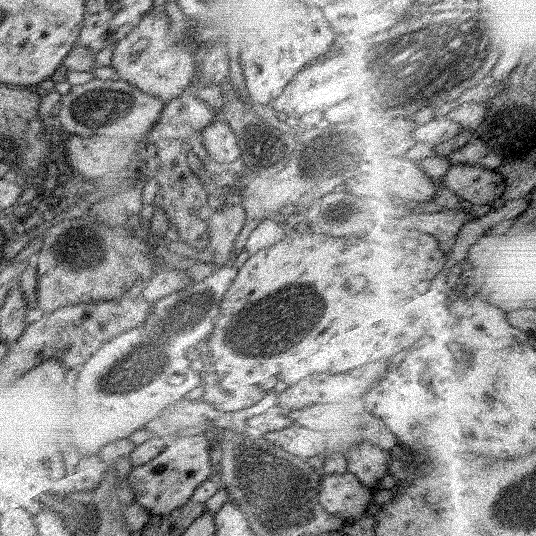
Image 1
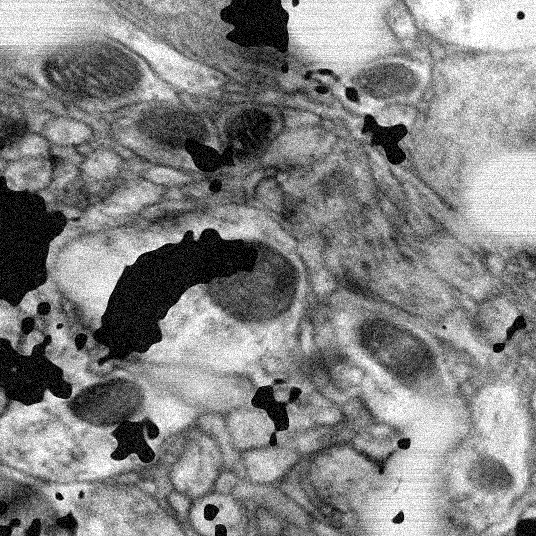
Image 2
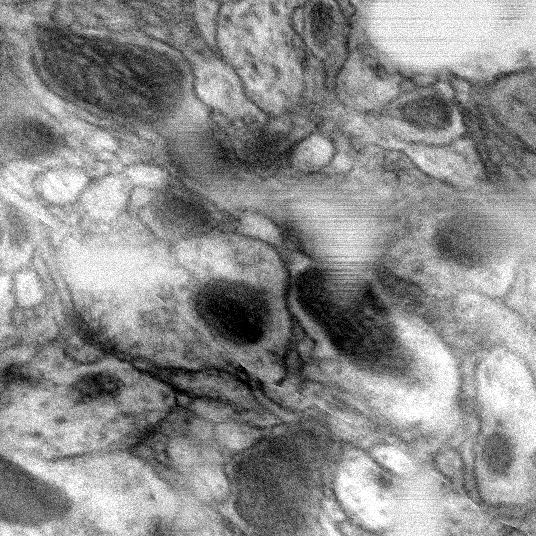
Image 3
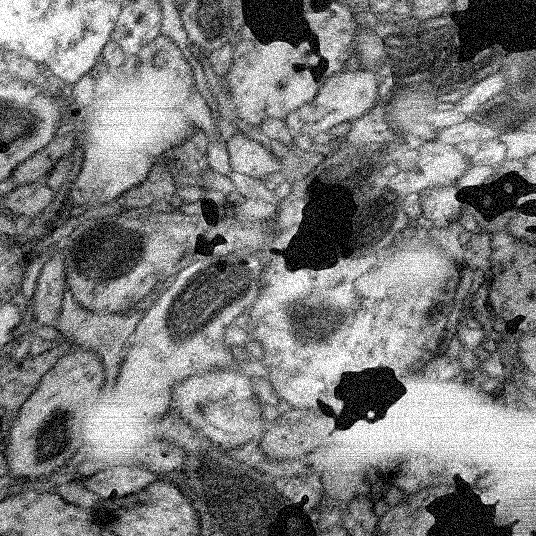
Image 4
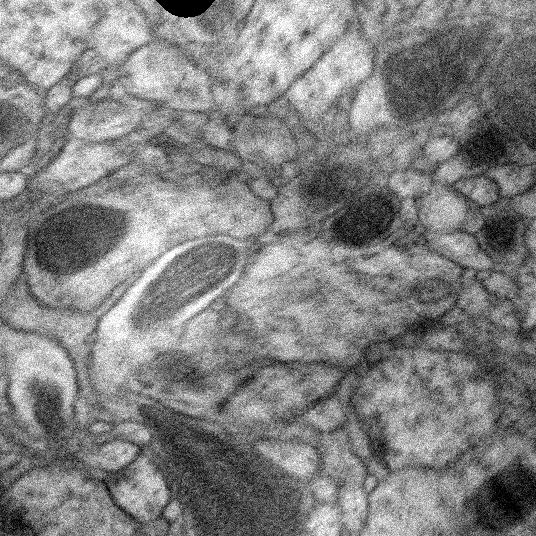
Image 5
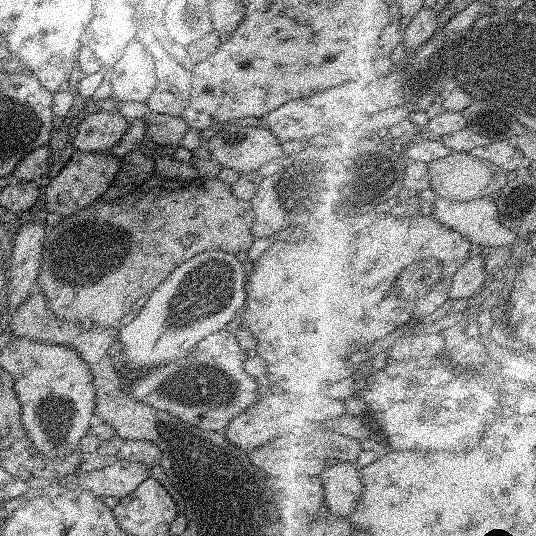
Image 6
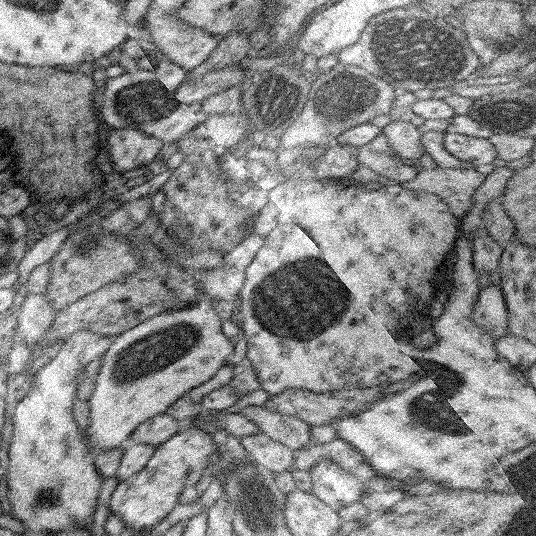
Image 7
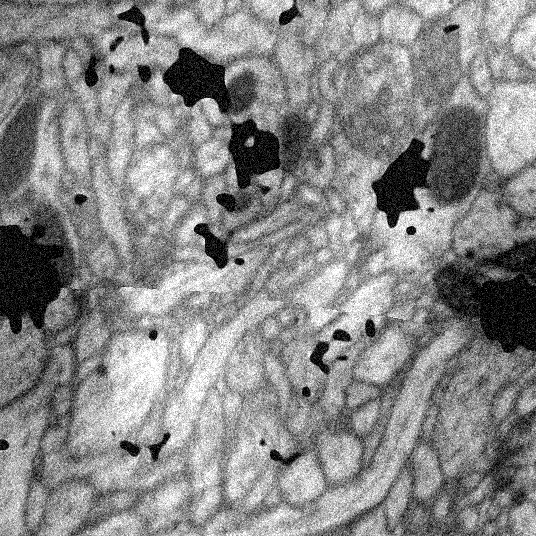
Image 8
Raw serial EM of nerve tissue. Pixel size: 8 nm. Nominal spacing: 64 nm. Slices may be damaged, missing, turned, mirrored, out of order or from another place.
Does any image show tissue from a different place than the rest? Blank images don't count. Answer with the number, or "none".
8

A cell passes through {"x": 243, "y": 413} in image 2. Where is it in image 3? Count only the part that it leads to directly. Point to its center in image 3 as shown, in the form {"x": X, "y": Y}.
{"x": 211, "y": 410}

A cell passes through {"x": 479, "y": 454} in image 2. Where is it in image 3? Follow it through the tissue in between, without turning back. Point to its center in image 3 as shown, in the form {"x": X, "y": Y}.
{"x": 515, "y": 428}

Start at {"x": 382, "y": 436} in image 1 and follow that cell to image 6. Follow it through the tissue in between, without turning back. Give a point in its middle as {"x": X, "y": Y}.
{"x": 325, "y": 443}

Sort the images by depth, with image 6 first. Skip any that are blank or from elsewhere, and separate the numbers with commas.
6, 5, 4, 3, 1, 7, 2

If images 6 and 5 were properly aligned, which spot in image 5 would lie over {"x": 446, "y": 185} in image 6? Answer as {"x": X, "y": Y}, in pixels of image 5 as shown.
{"x": 431, "y": 221}

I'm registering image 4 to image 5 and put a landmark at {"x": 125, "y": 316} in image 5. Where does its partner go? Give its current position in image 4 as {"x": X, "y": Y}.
{"x": 159, "y": 319}

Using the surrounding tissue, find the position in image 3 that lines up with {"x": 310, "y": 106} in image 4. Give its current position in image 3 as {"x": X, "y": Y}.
{"x": 247, "y": 104}

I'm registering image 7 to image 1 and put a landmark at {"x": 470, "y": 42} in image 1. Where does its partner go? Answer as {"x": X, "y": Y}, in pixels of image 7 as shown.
{"x": 445, "y": 51}

